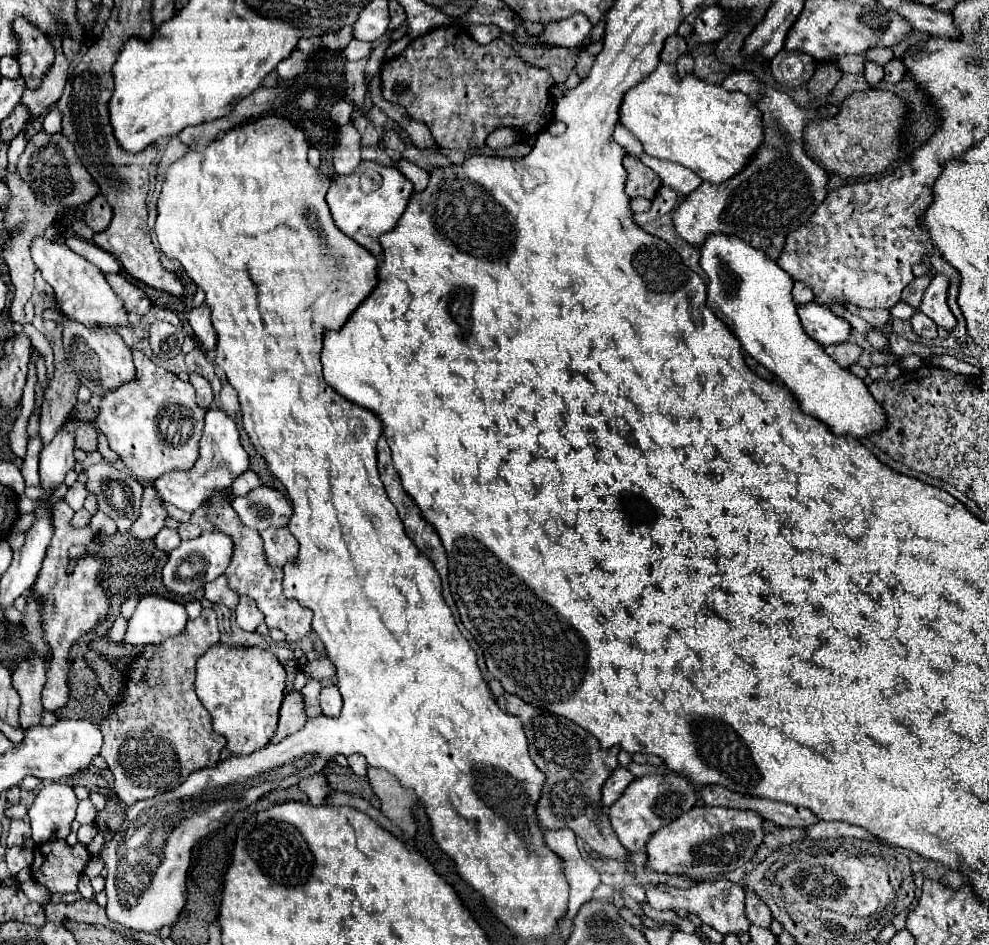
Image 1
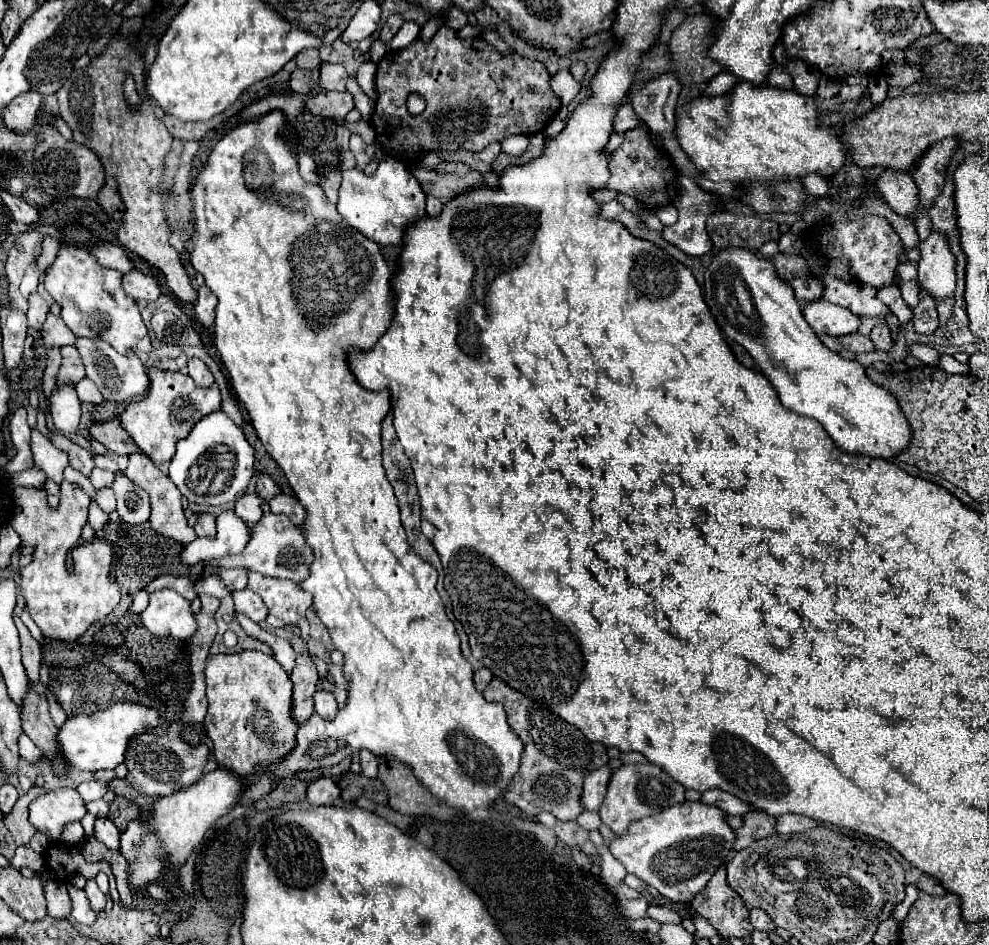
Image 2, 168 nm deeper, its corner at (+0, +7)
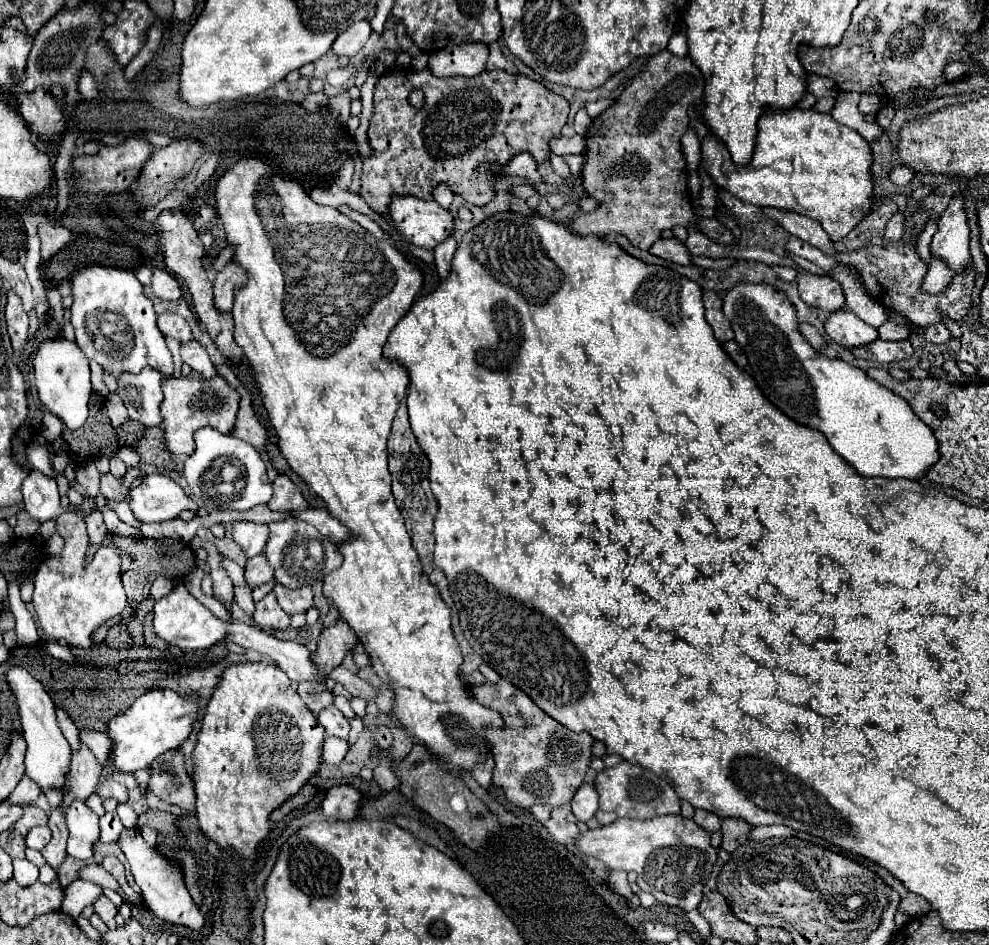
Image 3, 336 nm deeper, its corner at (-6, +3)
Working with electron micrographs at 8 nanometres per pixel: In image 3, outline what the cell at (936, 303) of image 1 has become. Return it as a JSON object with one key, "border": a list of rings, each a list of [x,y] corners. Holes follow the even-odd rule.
{"border":[[[954,196],[938,220],[938,232],[932,238],[930,250],[932,254],[940,256],[952,268],[952,272],[960,272],[972,260],[968,240],[970,228],[964,212],[964,198]]]}

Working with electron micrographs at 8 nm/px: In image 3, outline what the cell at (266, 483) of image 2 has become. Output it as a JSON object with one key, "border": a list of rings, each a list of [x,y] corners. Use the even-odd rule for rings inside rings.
{"border":[[[276,476],[274,480],[274,496],[268,502],[270,510],[306,510],[310,504],[304,500],[302,492],[294,486],[288,476]]]}

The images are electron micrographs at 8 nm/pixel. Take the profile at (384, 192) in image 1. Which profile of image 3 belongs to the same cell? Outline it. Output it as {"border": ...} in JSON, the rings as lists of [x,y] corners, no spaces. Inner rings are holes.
{"border":[[[396,196],[390,204],[390,226],[420,248],[434,250],[454,234],[454,218],[436,202]]]}

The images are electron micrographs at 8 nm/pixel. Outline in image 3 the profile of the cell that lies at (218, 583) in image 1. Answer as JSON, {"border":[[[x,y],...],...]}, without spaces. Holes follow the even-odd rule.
{"border":[[[258,554],[254,558],[248,560],[248,566],[246,566],[246,580],[252,588],[268,582],[274,578],[274,572],[272,572],[272,566],[268,564],[266,556],[264,554]]]}

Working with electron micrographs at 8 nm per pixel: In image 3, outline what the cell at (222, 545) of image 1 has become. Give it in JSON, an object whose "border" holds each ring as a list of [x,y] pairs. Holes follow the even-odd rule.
{"border":[[[234,522],[232,524],[234,542],[244,550],[248,558],[260,554],[268,540],[268,526],[252,524],[252,522]]]}

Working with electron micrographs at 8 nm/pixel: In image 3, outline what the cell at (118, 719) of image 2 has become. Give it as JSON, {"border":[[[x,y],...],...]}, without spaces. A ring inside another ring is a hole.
{"border":[[[170,688],[150,690],[142,694],[132,708],[112,718],[108,726],[108,734],[114,738],[114,750],[108,760],[108,766],[118,768],[122,772],[136,772],[142,768],[150,768],[156,756],[168,750],[176,750],[188,740],[190,732],[194,730],[198,712],[200,712],[198,696],[184,698]]]}

